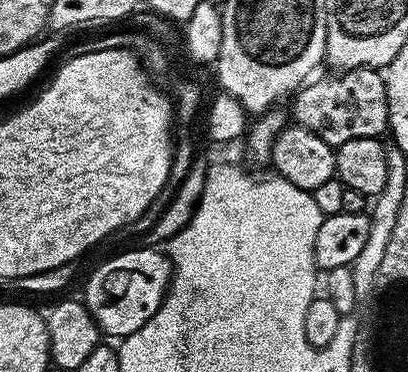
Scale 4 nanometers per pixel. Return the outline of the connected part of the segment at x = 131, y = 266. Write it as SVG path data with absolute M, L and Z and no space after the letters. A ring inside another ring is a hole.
M155 247L144 248L127 249L101 262L88 275L81 300L99 324L100 334L107 336L108 333L111 337L122 339L133 335L133 331L141 331L141 327L157 315L157 307L161 307L171 284L173 270L166 252Z

